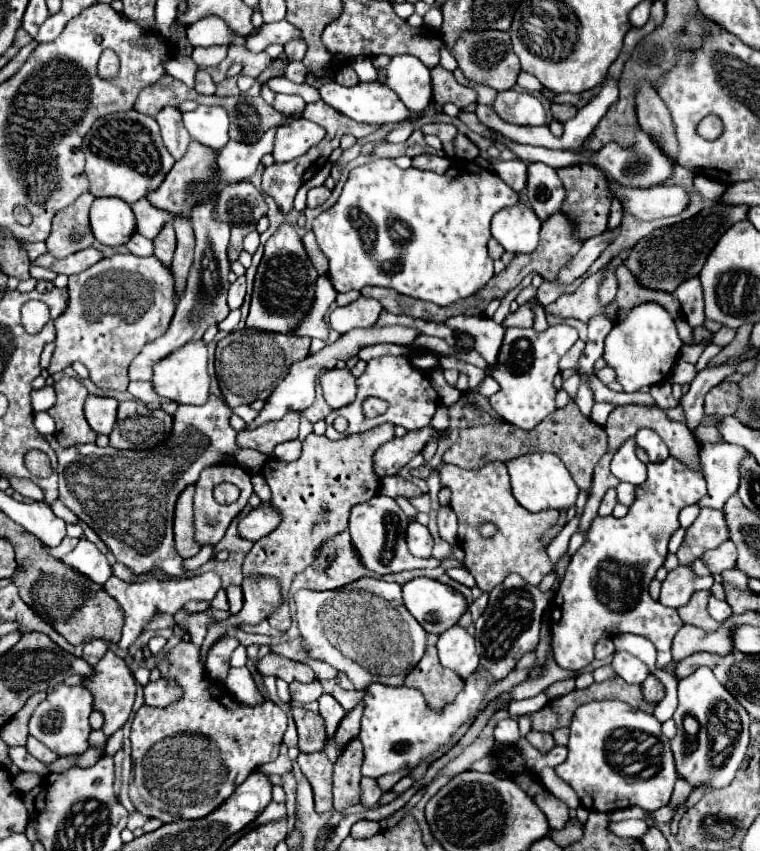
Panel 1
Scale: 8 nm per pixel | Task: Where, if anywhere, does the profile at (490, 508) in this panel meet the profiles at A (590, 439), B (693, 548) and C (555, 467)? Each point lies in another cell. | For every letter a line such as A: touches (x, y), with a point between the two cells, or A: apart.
A: touches (474, 468)
B: apart
C: touches (519, 502)

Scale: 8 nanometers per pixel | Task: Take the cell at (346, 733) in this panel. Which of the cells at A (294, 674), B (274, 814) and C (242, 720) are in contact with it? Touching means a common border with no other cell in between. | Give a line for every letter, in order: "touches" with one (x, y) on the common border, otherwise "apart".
A: apart
B: apart
C: apart

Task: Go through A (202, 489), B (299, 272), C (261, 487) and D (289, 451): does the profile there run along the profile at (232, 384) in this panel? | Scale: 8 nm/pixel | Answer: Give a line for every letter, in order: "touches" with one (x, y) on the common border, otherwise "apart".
A: apart
B: touches (267, 330)
C: apart
D: apart

